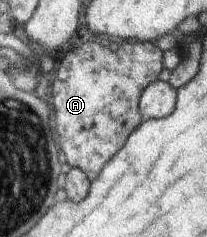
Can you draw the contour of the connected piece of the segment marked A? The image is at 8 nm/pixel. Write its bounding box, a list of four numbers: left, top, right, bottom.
[49,40,162,182]

